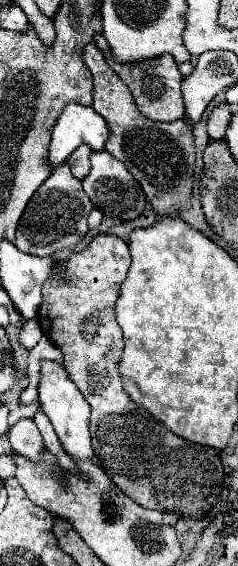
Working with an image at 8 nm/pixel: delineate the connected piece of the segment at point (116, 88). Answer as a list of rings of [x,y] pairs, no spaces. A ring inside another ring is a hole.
[[[95,44],[83,48],[83,60],[93,72],[93,108],[107,120],[111,136],[105,150],[121,160],[133,178],[141,184],[147,200],[151,202],[157,218],[175,216],[191,206],[193,192],[193,170],[195,170],[195,136],[185,120],[175,120],[169,124],[153,122],[145,118],[123,80],[107,64],[103,52]]]

